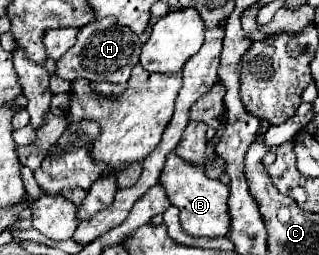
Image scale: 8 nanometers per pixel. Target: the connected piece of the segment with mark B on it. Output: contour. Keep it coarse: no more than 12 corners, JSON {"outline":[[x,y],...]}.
{"outline":[[171,151],[159,183],[195,237],[227,235],[229,187]]}

